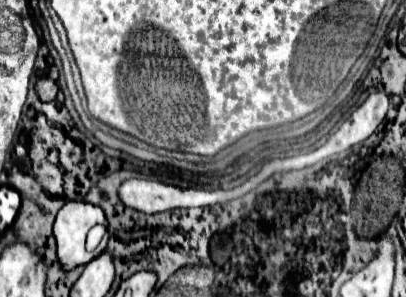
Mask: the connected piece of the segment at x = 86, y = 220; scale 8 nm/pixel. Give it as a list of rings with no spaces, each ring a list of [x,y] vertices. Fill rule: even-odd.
[[[68,202],[60,208],[54,222],[54,238],[56,238],[56,254],[58,262],[64,270],[72,270],[76,266],[86,266],[96,254],[106,250],[106,238],[94,252],[86,252],[86,234],[96,224],[106,226],[104,212],[98,206],[86,202]]]

